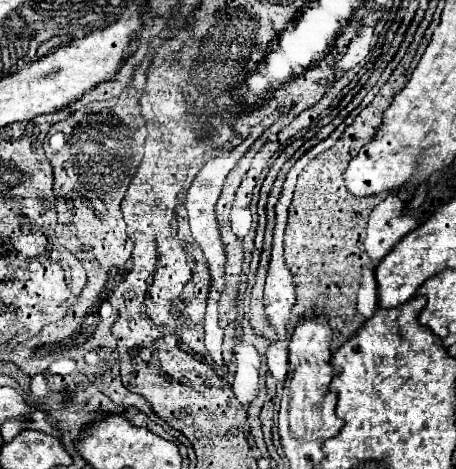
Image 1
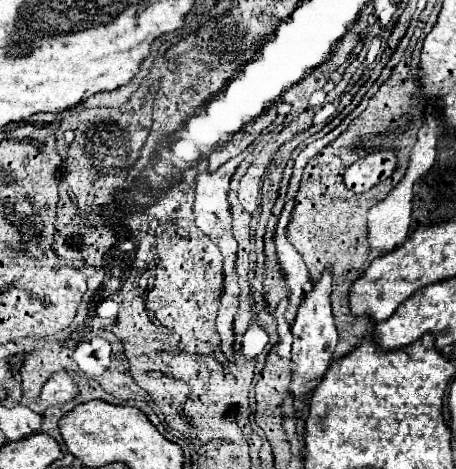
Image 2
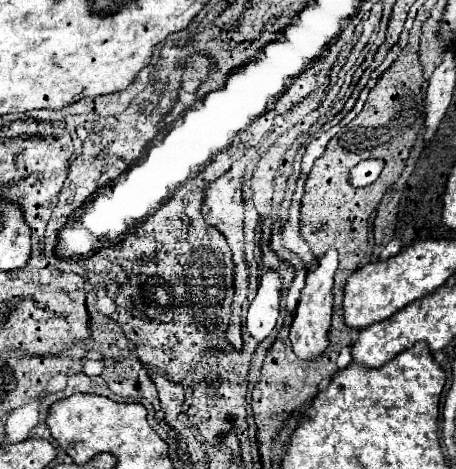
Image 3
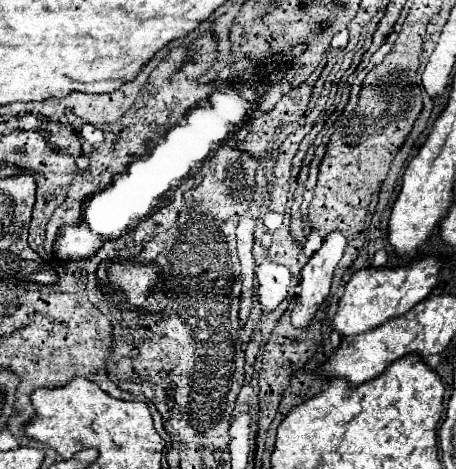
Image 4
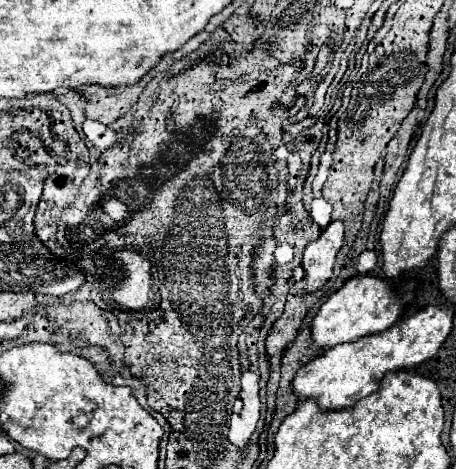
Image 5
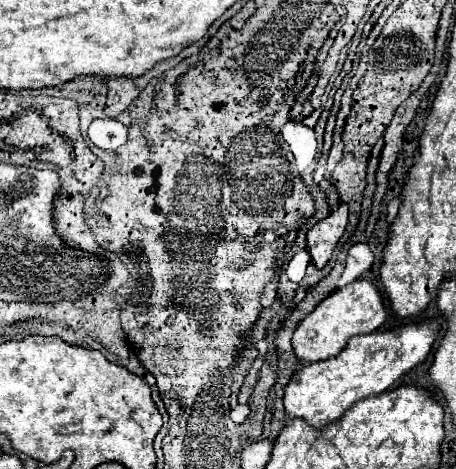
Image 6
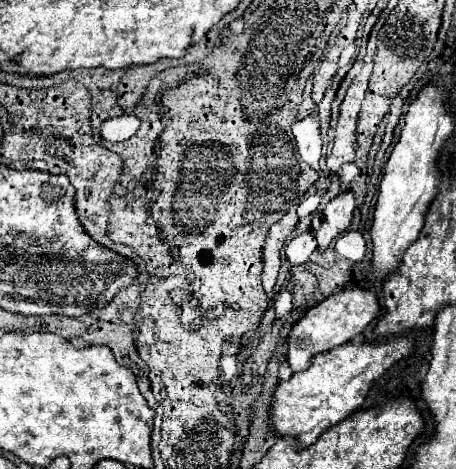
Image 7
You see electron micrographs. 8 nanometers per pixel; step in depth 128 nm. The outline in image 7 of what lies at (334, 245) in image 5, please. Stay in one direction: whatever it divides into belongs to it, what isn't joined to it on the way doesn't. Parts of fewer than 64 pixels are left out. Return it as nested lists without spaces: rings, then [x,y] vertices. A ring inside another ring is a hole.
[[[342,192],[312,218],[312,234],[318,242],[320,252],[324,252],[330,242],[350,226],[354,206],[356,204],[352,192]]]

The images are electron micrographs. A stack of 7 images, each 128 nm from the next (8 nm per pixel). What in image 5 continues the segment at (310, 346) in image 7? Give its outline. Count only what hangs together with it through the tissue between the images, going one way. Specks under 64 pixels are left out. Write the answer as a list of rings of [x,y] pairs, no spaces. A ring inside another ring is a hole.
[[[356,274],[322,304],[312,322],[312,340],[320,348],[342,342],[356,342],[362,336],[378,334],[390,328],[402,316],[402,312],[404,300],[396,294],[394,286],[372,274]]]

